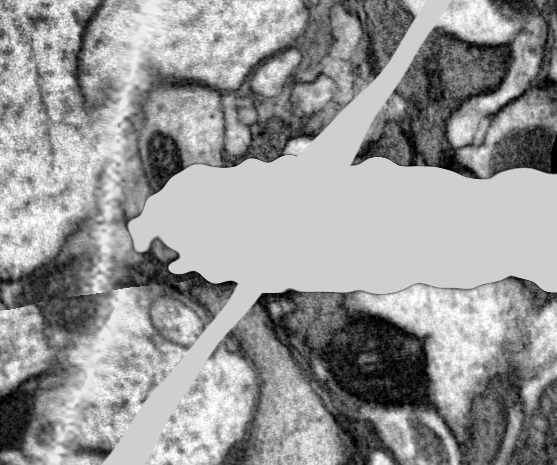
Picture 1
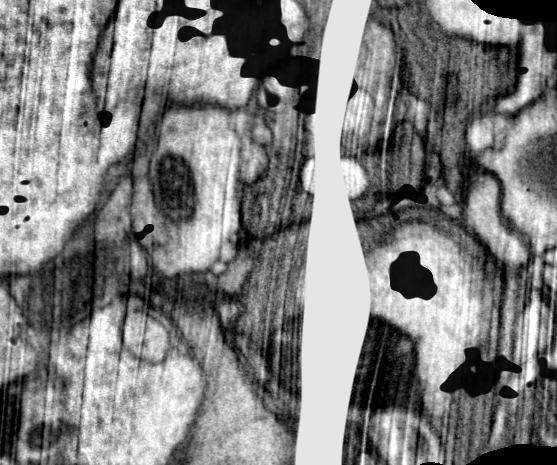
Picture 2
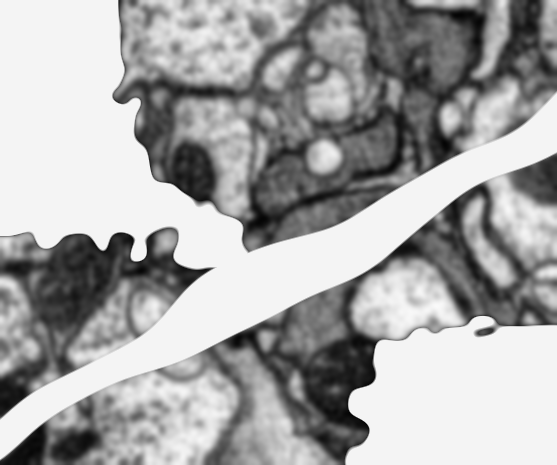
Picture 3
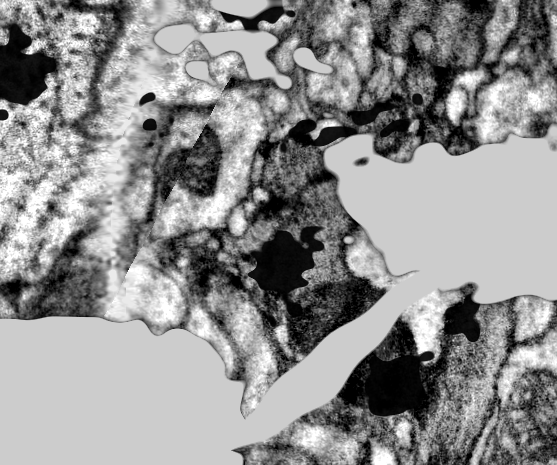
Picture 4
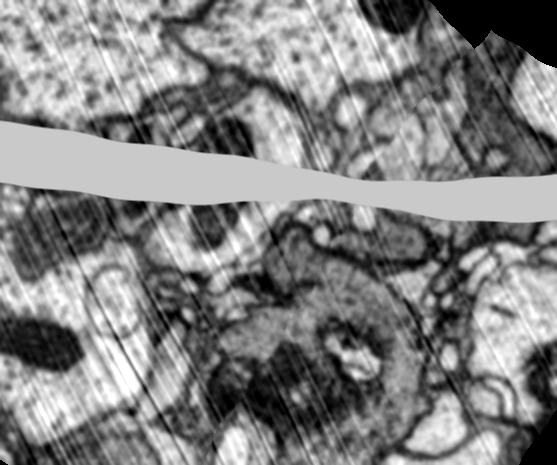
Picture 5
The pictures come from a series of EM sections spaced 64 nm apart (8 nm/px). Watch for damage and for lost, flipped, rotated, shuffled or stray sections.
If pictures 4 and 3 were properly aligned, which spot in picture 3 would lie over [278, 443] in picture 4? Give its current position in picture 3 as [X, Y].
[265, 461]

